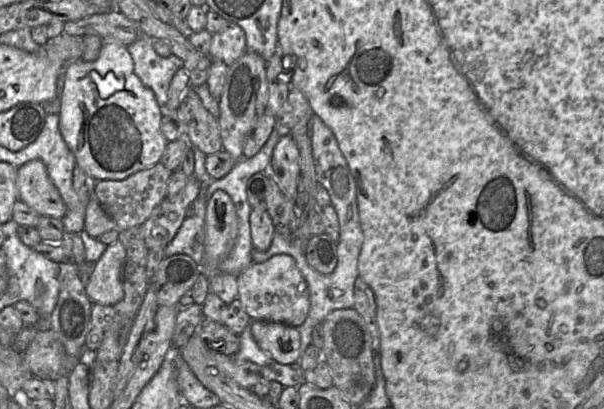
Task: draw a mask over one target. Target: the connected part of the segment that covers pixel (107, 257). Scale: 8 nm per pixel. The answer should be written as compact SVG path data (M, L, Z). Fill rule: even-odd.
M120 240L109 245L91 268L86 292L93 304L113 306L124 297L126 249Z

